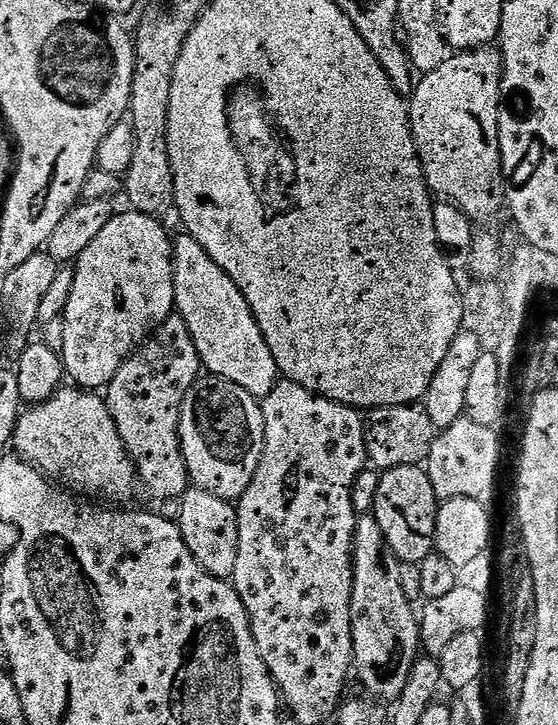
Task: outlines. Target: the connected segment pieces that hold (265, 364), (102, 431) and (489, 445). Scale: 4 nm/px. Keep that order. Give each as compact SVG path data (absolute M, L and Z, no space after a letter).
M181 234L175 237L172 258L175 311L186 322L190 338L194 338L201 365L211 375L234 382L234 386L242 386L242 390L262 402L270 390L274 390L280 371L242 290L234 286L226 270L198 246L193 236Z
M61 386L48 400L25 407L12 434L12 444L20 459L28 461L49 480L81 497L116 502L112 500L124 500L138 488L136 467L122 442L122 434L118 434L118 426L114 426L105 397L95 391L79 386Z
M466 414L454 426L443 429L426 461L430 486L434 486L437 501L450 498L474 498L474 502L491 505L496 496L496 471L500 468L500 436L496 428L482 426Z

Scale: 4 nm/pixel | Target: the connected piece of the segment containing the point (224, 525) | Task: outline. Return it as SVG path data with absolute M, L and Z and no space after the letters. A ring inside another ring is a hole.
M192 486L179 497L180 516L178 523L180 533L198 566L219 580L228 580L238 566L238 518L237 505L230 500L223 500L206 490Z

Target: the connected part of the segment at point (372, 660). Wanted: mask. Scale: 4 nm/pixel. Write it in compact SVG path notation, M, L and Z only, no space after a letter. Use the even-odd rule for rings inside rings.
M361 515L356 521L356 537L352 543L352 659L355 679L357 676L361 686L369 692L365 693L377 701L393 702L399 698L410 677L411 668L422 652L420 622L417 613L412 613L413 601L408 600L406 593L402 591L400 566L401 563L390 550L375 515Z

